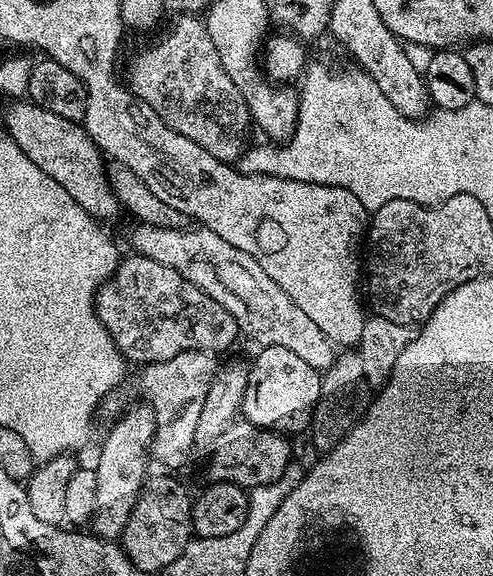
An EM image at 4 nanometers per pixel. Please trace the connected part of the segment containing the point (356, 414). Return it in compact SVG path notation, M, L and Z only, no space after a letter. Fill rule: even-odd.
M343 350L336 355L330 369L321 376L321 394L311 415L311 444L319 454L331 452L355 429L362 420L373 399L373 390L365 378L365 366L361 366L358 351Z

